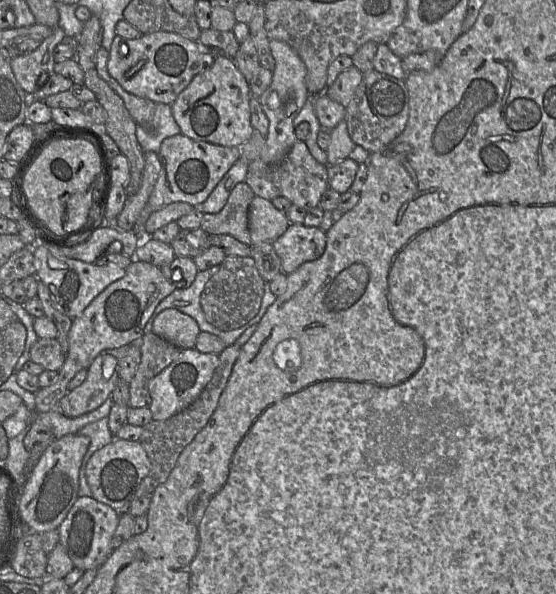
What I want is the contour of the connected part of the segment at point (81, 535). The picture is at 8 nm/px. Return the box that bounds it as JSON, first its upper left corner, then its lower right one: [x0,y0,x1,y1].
[58,497,120,571]

